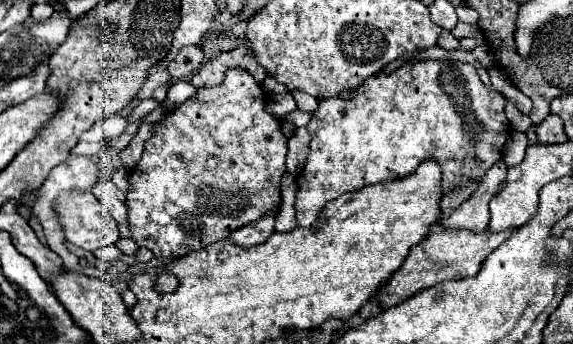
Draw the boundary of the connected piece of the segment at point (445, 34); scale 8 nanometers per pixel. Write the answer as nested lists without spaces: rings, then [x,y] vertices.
[[[443,30],[440,34],[437,45],[446,50],[461,50],[460,44],[456,38],[453,37],[451,31]]]

